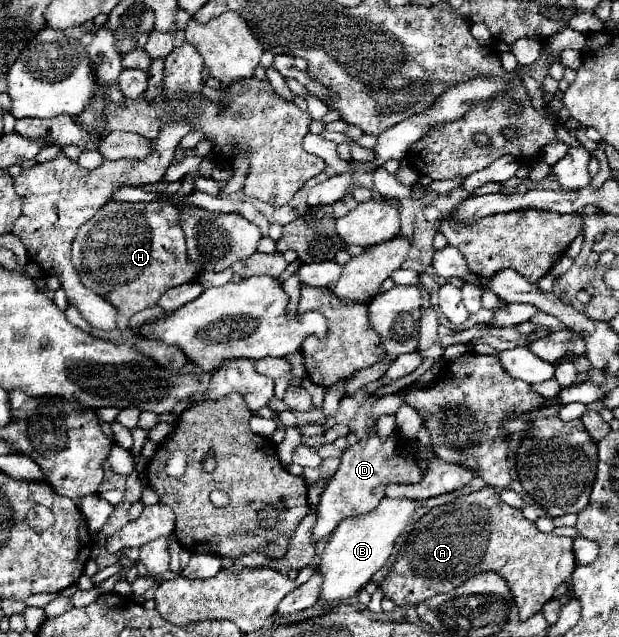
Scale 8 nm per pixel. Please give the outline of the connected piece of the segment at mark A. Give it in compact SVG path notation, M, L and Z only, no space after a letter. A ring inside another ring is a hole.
M482 489L470 495L462 495L446 505L434 507L428 513L424 513L416 523L414 529L408 533L404 547L400 549L392 569L388 571L381 589L388 599L392 599L396 605L418 605L438 593L450 593L458 585L462 585L466 579L482 573L482 571L494 571L500 577L506 579L508 589L516 601L520 621L530 619L532 615L540 613L544 603L548 603L558 589L558 585L566 583L570 575L576 569L576 559L572 551L572 539L570 537L556 537L554 533L542 533L536 529L532 521L528 521L520 509L514 509L506 505L496 489ZM482 539L488 539L482 555Z

